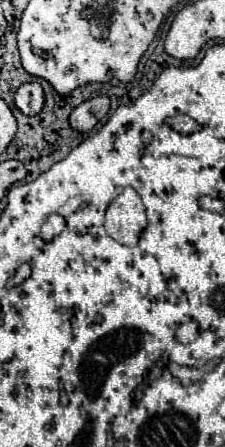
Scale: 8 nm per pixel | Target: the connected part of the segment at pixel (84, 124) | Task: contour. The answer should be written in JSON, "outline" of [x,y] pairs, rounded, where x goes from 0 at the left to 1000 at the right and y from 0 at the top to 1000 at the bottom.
{"outline":[[[462,213],[418,217],[400,226],[373,226],[320,248],[311,284],[356,293],[356,298],[382,298],[480,253],[480,244],[489,244],[489,221]]]}

